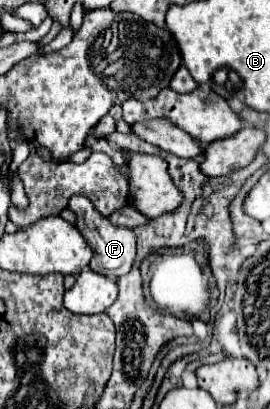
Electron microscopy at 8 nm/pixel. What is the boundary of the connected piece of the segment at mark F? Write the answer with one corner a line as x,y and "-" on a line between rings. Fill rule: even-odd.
72,196
68,208
72,212
76,212
76,216
78,216
76,226
82,232
82,236
86,238
86,242
90,244
90,248
94,250
94,258
90,262
90,268
94,272
110,276
110,278
126,276
136,260
136,234
134,234
134,230
114,226
108,218
104,218
100,212
96,212
94,204
84,196

